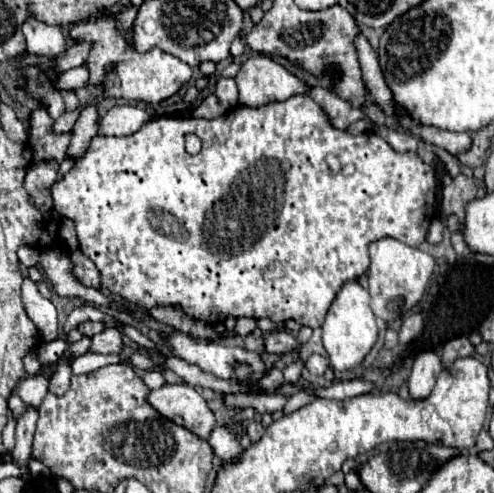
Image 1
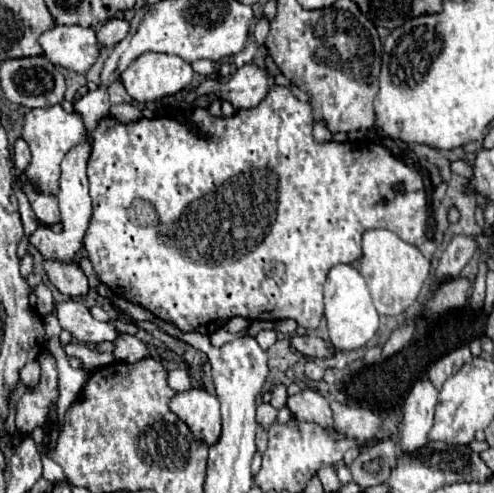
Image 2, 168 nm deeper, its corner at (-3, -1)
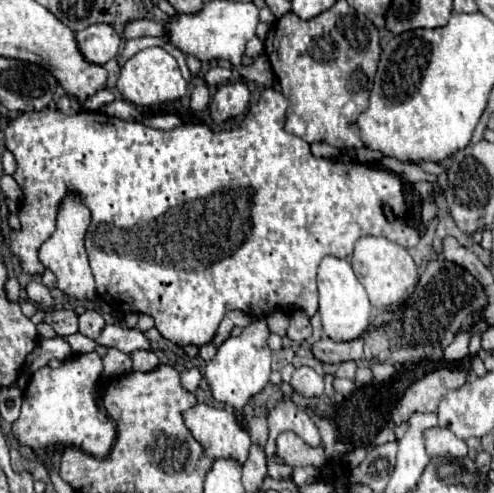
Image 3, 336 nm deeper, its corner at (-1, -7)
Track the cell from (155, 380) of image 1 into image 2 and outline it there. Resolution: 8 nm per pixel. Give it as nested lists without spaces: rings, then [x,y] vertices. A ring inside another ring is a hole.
[[[173,370],[167,376],[167,382],[173,390],[189,390],[191,388],[191,374],[189,370]]]

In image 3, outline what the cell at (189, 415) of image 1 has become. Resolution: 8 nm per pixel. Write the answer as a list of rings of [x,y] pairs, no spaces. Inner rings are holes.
[[[199,402],[197,406],[193,406],[191,410],[185,412],[185,424],[191,430],[193,438],[203,446],[205,454],[211,460],[235,460],[239,464],[243,464],[247,460],[247,452],[251,446],[251,438],[247,428],[235,418],[233,412],[227,412],[225,408],[215,408],[215,406],[207,406],[203,402]]]

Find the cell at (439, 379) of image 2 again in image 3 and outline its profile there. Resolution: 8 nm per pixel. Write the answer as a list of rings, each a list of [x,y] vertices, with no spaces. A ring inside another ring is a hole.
[[[439,368],[421,380],[413,382],[405,394],[399,398],[395,408],[391,408],[391,424],[397,426],[407,422],[415,412],[437,412],[441,398],[455,388],[461,388],[467,380],[463,370]]]

